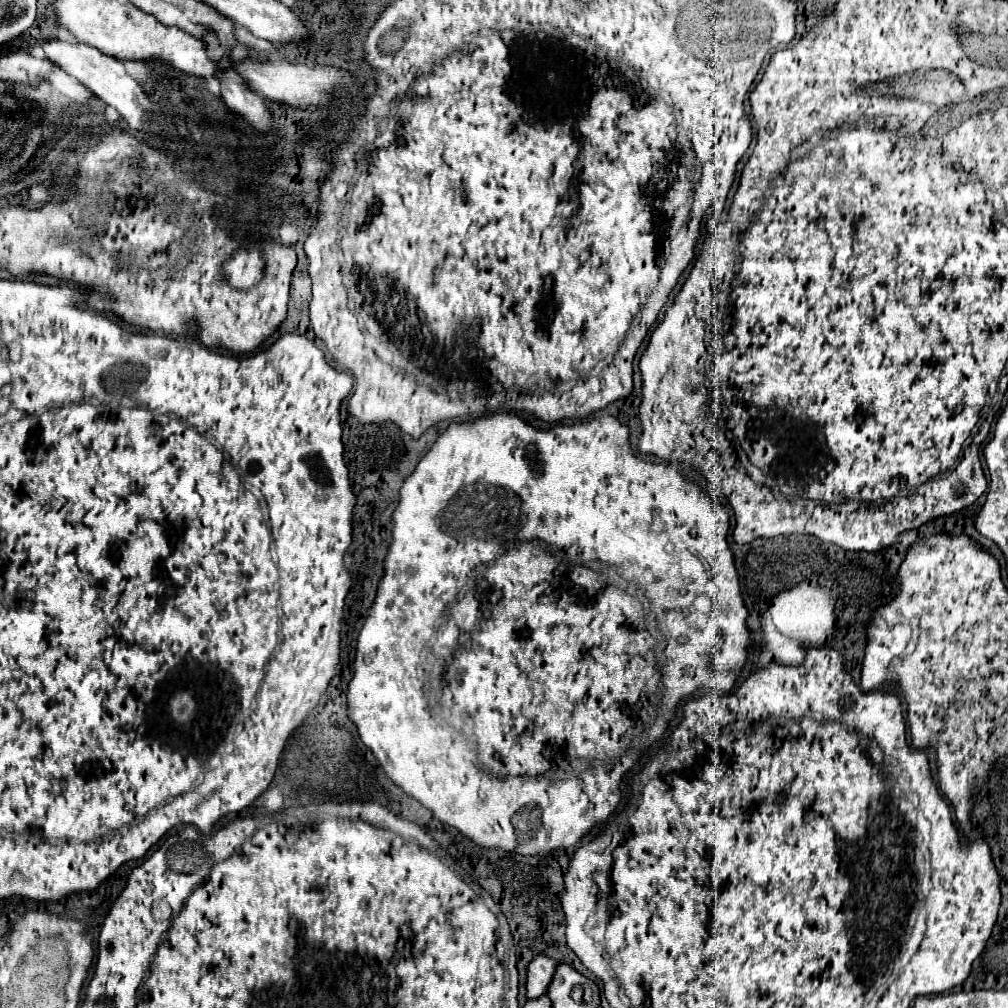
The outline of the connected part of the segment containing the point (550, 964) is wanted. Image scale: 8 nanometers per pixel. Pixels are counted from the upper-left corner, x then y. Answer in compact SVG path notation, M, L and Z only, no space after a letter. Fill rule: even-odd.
M537 955L537 959L533 959L527 965L527 983L525 983L527 999L535 999L547 993L547 985L553 979L555 967L557 967L557 961L549 959L547 955Z

